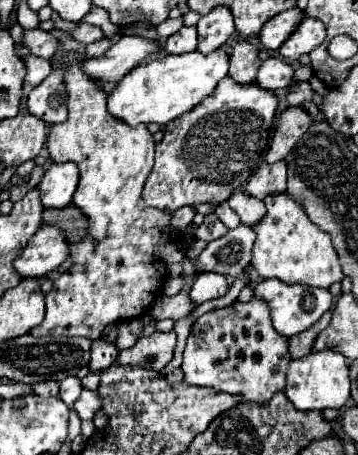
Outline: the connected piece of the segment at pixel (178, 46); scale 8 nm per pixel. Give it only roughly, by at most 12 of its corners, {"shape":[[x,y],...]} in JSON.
{"shape":[[182,27],[164,41],[164,51],[174,55],[198,47],[196,27]]}

